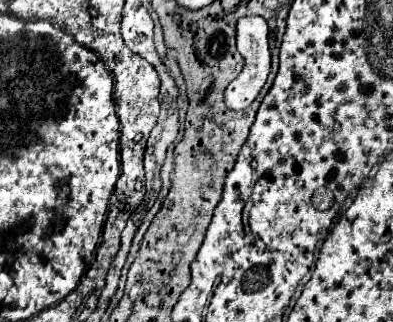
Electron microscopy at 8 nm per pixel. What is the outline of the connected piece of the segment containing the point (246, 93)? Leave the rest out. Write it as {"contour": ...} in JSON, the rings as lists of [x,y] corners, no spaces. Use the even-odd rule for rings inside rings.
{"contour":[[[243,17],[237,23],[237,51],[241,53],[245,67],[239,73],[237,81],[233,81],[227,89],[225,89],[225,105],[229,109],[245,109],[249,107],[259,91],[263,89],[267,75],[269,75],[269,67],[271,67],[271,53],[269,53],[269,45],[267,45],[267,23],[263,17]]]}

